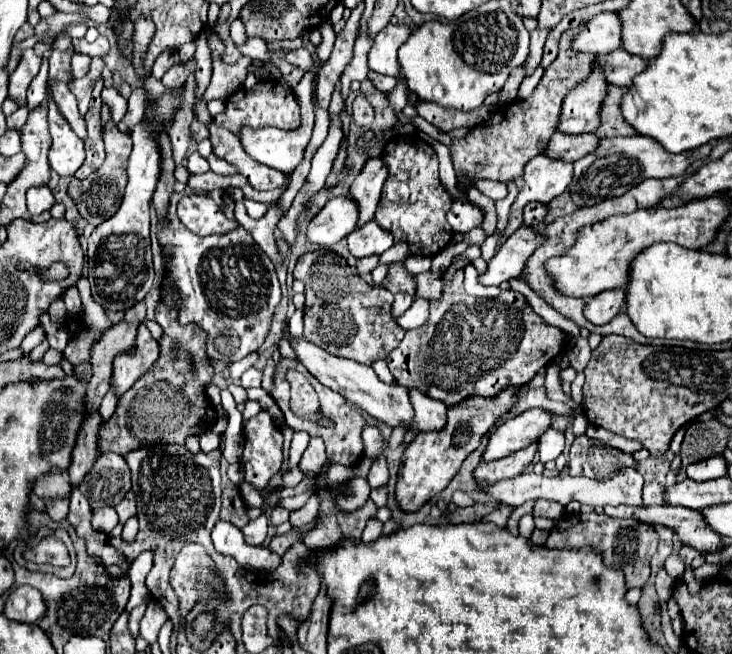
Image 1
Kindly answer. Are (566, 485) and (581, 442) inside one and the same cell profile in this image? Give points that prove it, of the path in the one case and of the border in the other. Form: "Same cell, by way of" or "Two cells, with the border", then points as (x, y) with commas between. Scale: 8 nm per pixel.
Two cells, with the border (568, 473), (574, 476), (580, 475), (584, 478), (596, 479), (597, 481), (606, 481), (615, 477), (618, 470), (622, 467), (637, 467)

